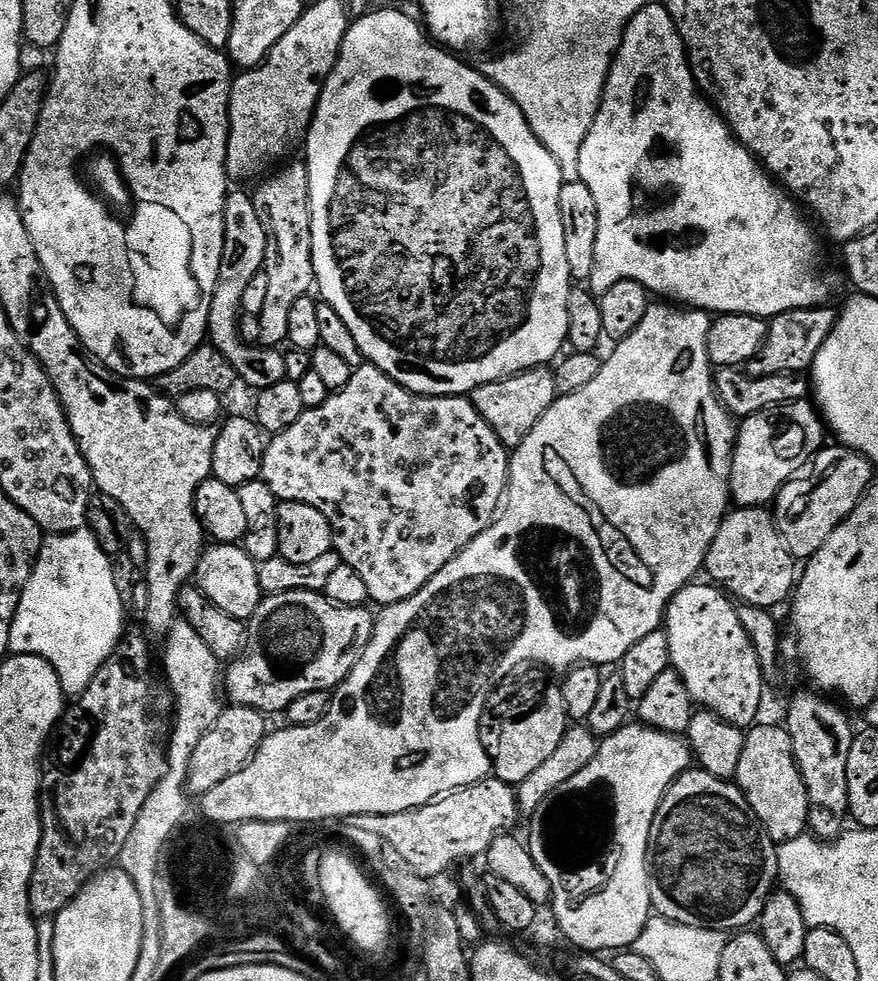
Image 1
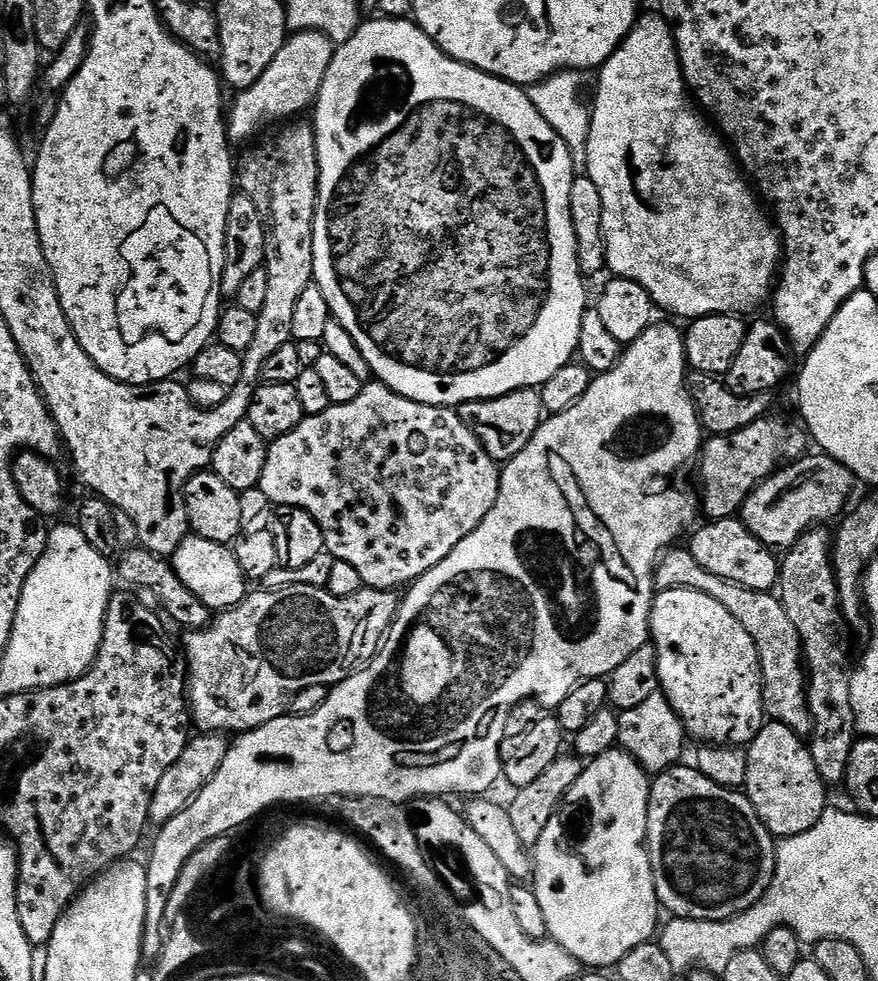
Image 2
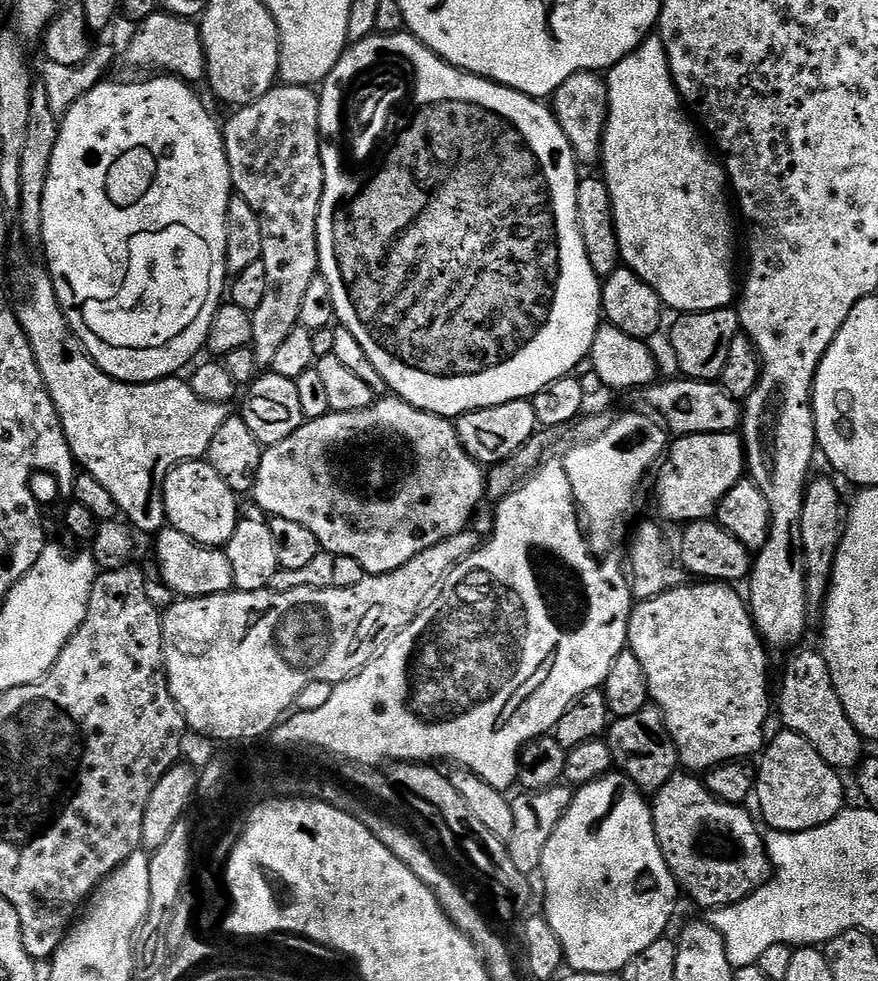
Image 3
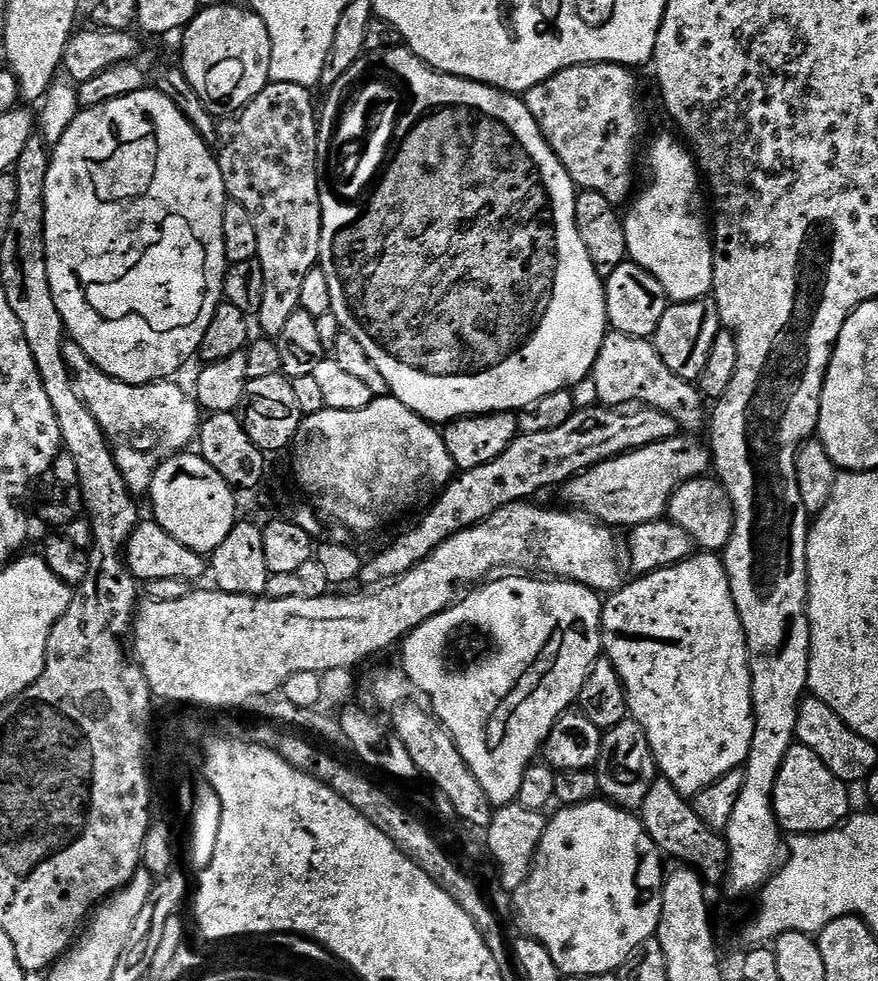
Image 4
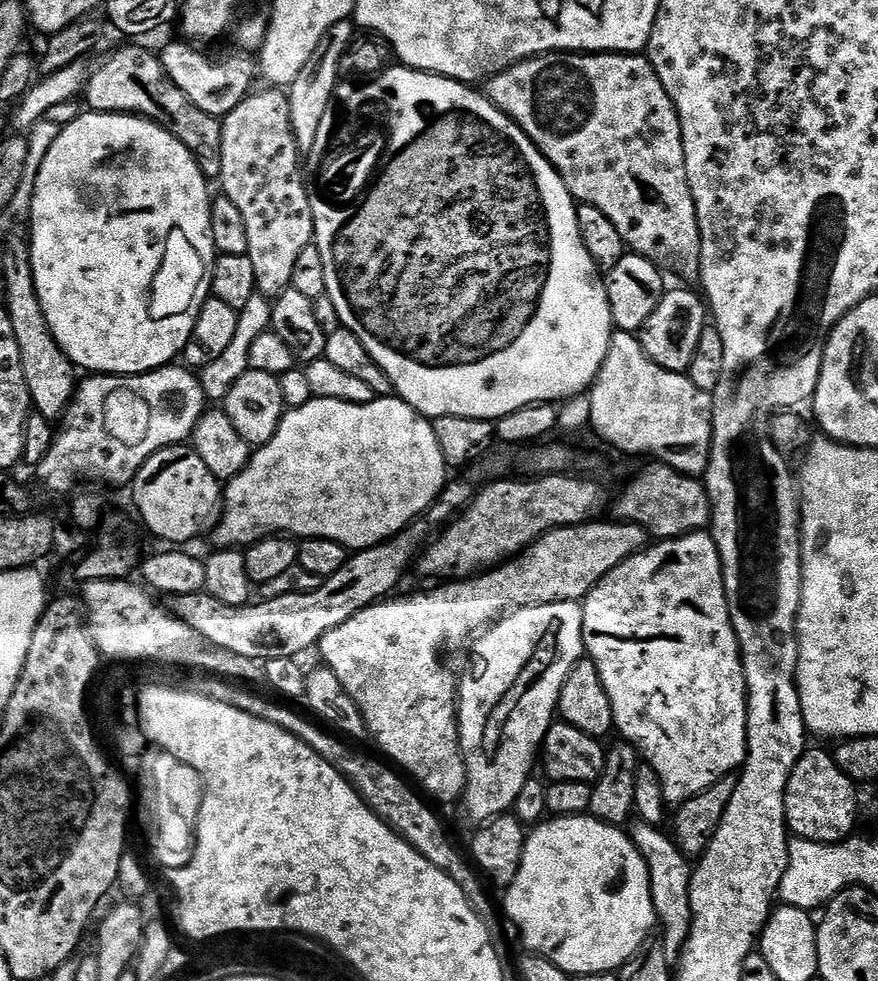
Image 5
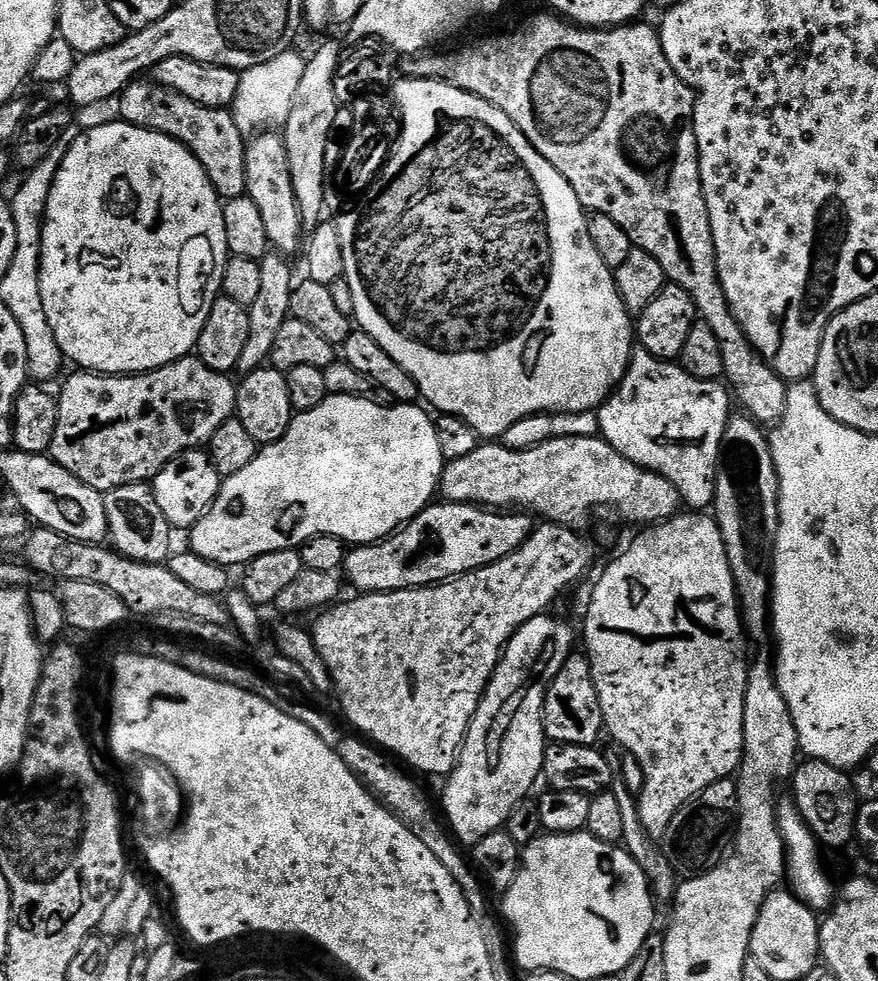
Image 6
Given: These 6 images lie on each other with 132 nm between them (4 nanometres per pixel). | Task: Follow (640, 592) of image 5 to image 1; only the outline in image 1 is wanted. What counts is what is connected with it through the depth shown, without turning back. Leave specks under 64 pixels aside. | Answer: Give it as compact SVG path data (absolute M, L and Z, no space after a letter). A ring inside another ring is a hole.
M708 582L700 583L687 584L678 590L678 594L668 604L666 631L672 667L686 682L686 690L690 690L693 705L718 714L726 722L747 730L757 723L756 715L764 704L766 677L760 668L758 654L742 626L737 605L719 587Z

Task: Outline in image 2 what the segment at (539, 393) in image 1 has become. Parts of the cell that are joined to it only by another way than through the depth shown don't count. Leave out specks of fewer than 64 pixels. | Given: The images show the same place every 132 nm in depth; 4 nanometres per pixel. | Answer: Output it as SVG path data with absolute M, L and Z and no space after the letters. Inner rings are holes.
M520 388L516 392L489 400L471 400L459 405L458 411L462 422L466 422L474 438L482 442L486 454L490 454L490 458L497 462L507 462L522 454L546 416L542 398L534 388Z

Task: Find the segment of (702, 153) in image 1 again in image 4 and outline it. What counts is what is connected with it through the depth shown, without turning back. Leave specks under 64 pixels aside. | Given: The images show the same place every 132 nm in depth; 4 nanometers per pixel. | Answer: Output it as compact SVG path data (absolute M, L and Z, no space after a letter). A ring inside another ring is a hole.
M675 135L660 136L648 148L648 185L635 193L631 201L632 209L623 217L626 230L628 260L642 266L666 290L669 301L681 304L691 300L703 300L713 295L714 250L709 221L706 219L706 200L700 197L702 176L698 165L689 149Z

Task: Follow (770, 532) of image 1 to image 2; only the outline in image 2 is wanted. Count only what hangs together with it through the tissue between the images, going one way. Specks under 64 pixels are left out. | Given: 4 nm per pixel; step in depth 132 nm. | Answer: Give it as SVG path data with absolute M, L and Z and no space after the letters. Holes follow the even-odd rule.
M733 518L702 524L691 533L693 536L690 547L694 558L698 558L701 566L710 570L710 574L718 574L718 578L738 582L759 592L772 592L777 587L780 579L780 560L777 553L767 548L758 538L754 538L754 534L750 534L743 520Z

